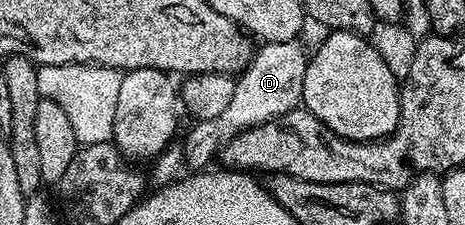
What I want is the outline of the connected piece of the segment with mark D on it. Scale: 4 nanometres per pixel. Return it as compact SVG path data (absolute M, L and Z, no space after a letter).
M297 40L284 43L265 43L255 52L253 60L242 70L234 82L232 99L216 119L195 120L194 126L182 141L183 163L187 170L202 171L210 160L217 158L222 149L236 134L276 119L290 109L299 108L302 84L308 60L307 50L302 50Z

